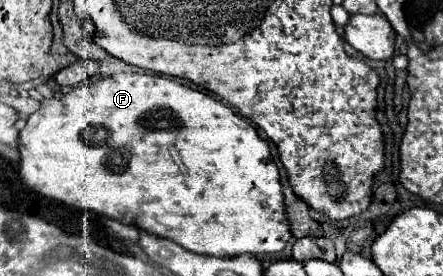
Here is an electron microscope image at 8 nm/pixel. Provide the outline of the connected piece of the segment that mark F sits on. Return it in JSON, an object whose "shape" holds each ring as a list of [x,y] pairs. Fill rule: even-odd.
{"shape":[[[117,72],[113,76],[97,80],[93,84],[75,88],[61,98],[43,100],[41,108],[27,118],[25,128],[19,132],[19,152],[21,152],[21,162],[19,162],[21,178],[25,180],[25,184],[29,188],[37,190],[39,194],[65,202],[77,209],[97,212],[105,218],[113,218],[123,224],[131,224],[139,230],[155,234],[159,238],[169,238],[175,244],[187,248],[189,252],[195,252],[201,256],[273,254],[273,252],[281,252],[285,248],[287,240],[291,238],[291,224],[289,224],[289,218],[285,212],[283,186],[279,182],[277,164],[271,160],[269,144],[257,134],[253,124],[249,124],[245,118],[235,114],[229,106],[221,104],[219,100],[215,100],[213,96],[209,96],[205,92],[199,92],[195,88],[189,88],[189,86],[179,84],[165,76]]]}

